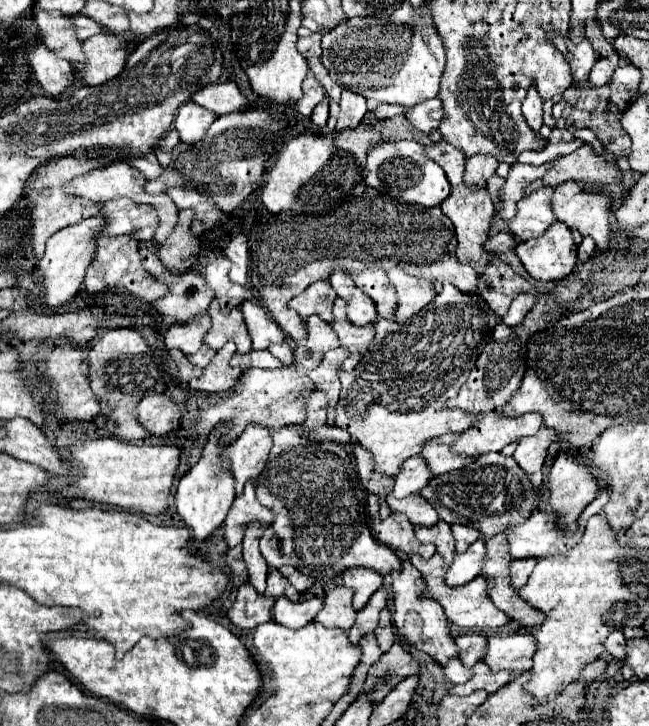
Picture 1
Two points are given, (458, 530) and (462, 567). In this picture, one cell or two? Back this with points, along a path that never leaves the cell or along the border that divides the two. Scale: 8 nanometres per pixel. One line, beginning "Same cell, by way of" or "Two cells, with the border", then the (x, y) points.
Two cells, with the border (457, 554), (465, 553), (468, 550), (468, 547), (470, 547), (472, 543), (475, 543), (482, 535)

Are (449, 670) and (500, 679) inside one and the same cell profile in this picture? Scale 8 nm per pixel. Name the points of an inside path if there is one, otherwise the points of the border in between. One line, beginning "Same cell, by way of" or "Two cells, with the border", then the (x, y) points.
Two cells, with the border (452, 685), (466, 684), (473, 677), (473, 670), (471, 670), (471, 668)

